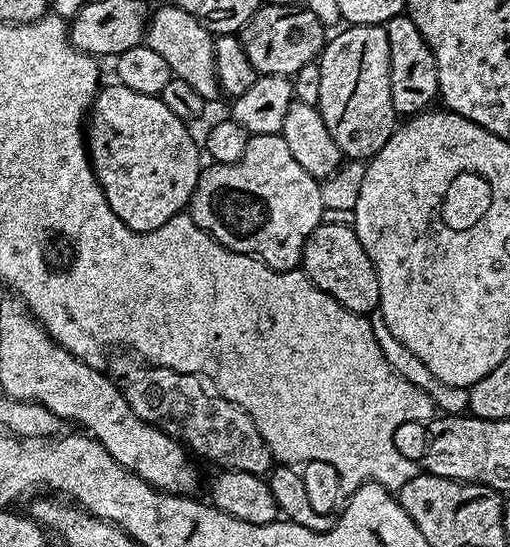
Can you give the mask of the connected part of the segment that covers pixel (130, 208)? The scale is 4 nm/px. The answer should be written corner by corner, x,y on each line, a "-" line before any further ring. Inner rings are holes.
118,83
104,84
96,93
89,110
89,128
85,133
87,152
95,177
103,189
109,207
129,227
138,233
148,233
184,212
191,204
191,196
199,182
201,149
191,138
188,122
182,121
169,107
165,107
162,96
141,95

